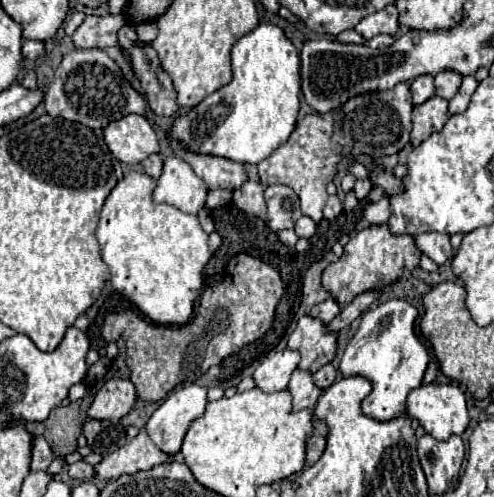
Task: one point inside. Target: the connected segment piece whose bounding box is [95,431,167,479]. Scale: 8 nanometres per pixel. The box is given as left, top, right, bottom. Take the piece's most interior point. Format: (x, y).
(139, 454)

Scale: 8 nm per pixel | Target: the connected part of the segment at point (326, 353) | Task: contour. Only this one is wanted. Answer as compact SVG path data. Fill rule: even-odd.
M305 315L291 333L287 347L301 353L299 369L315 373L335 357L337 337L329 333L319 319Z

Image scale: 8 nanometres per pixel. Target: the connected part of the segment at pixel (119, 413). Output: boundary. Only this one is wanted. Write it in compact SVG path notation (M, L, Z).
M111 379L95 395L87 415L103 421L125 417L135 403L135 385L129 379Z

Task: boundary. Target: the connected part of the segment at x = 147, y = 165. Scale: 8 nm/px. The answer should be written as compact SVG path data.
M153 153L153 155L149 155L147 159L141 161L141 167L143 167L143 171L145 171L149 177L157 179L157 177L161 175L161 161L163 161L163 159L161 159L157 153Z

